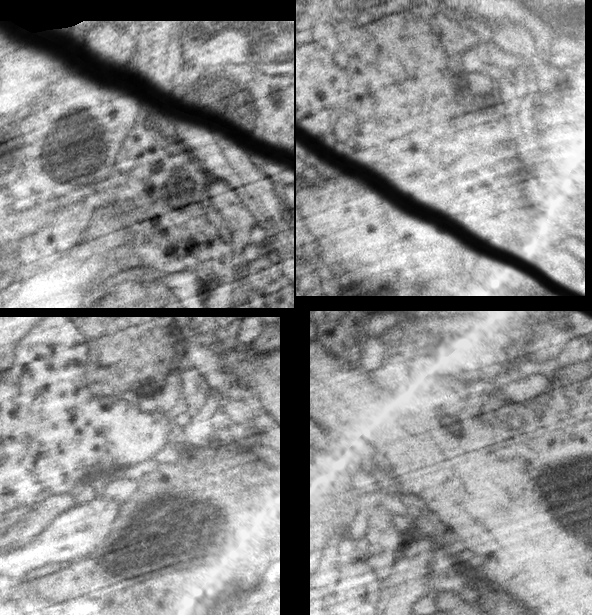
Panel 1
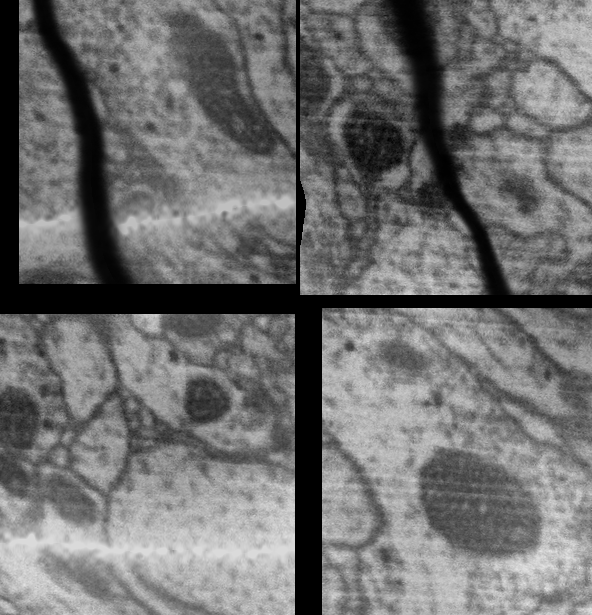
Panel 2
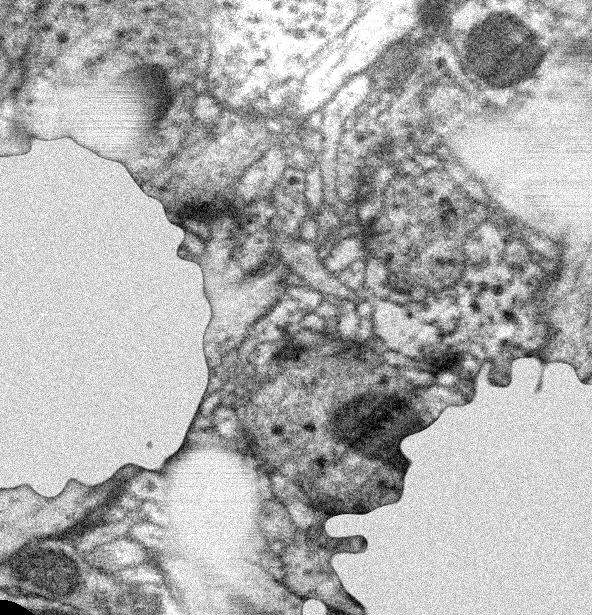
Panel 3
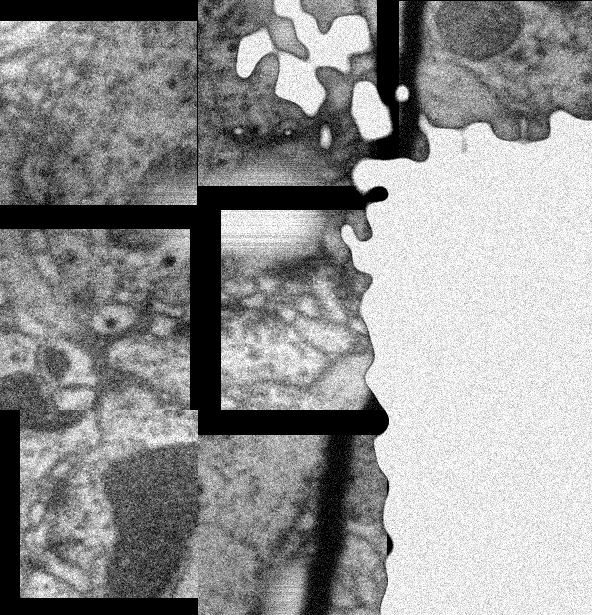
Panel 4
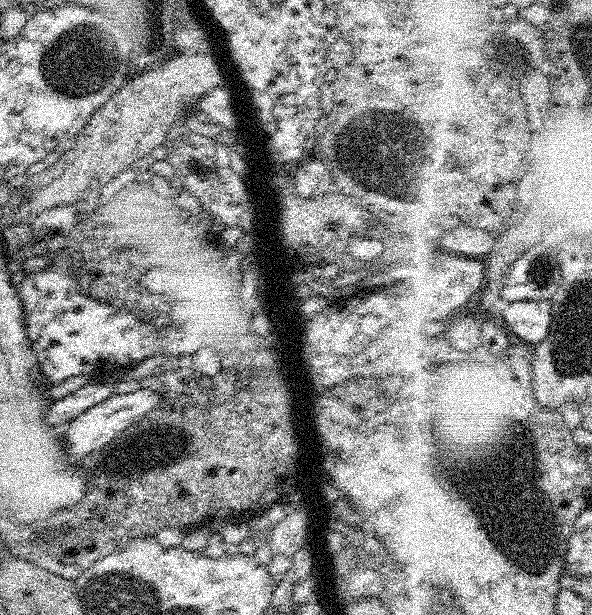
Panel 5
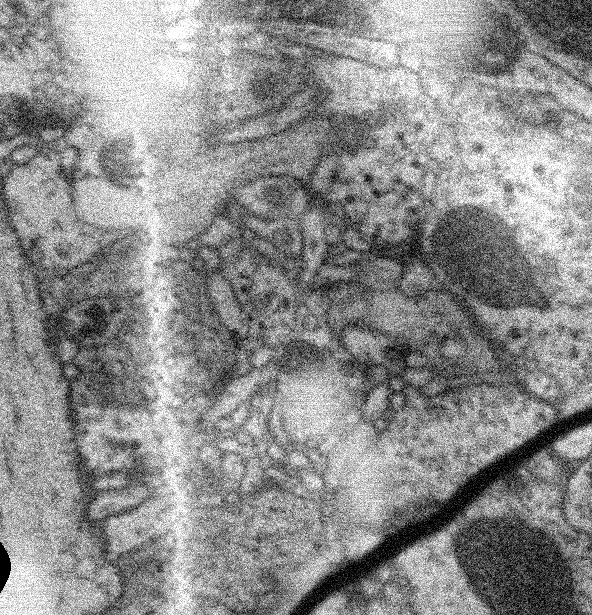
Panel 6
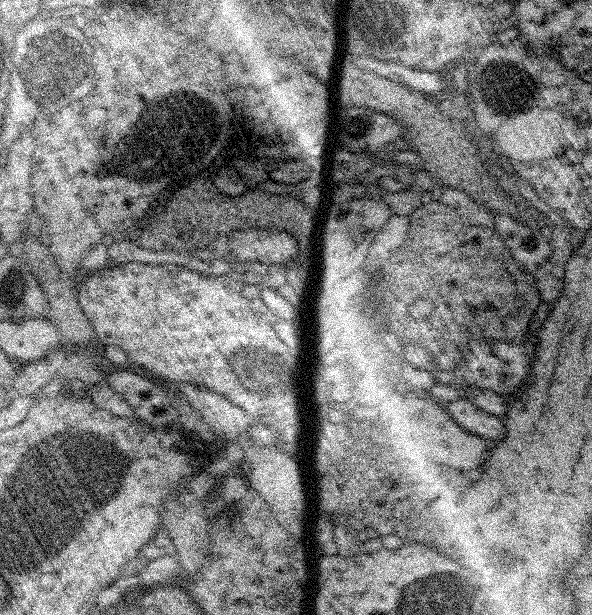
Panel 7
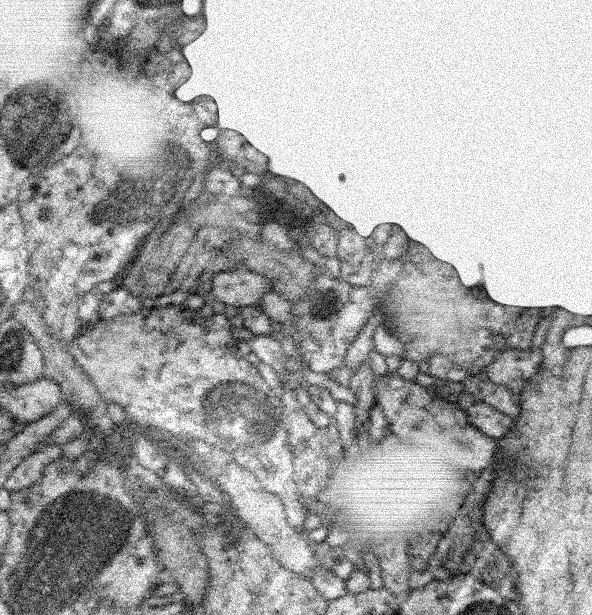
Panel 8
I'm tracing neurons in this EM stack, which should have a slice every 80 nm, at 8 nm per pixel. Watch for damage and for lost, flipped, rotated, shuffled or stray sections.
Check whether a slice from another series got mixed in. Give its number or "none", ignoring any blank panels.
2

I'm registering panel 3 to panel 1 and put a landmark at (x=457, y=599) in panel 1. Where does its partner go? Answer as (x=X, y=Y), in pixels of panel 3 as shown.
(x=133, y=513)

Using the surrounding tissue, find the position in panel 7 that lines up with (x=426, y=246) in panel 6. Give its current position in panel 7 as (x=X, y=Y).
(x=224, y=138)

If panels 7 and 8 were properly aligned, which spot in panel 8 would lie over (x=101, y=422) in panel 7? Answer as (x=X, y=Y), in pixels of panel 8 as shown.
(x=106, y=473)

